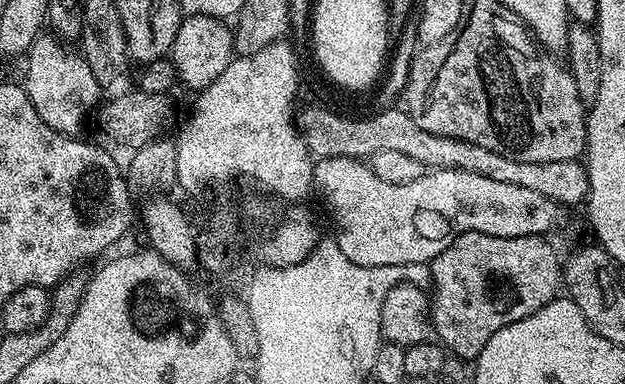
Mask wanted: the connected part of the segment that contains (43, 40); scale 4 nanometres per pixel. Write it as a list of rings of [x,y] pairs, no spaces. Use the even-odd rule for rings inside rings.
[[[41,34],[28,49],[27,60],[28,69],[24,72],[22,86],[34,110],[38,110],[38,118],[42,118],[42,122],[46,122],[50,130],[79,137],[83,133],[80,131],[84,128],[84,119],[87,118],[88,111],[90,116],[102,100],[102,89],[98,86],[98,78],[94,78],[94,73],[83,55],[55,35]]]

